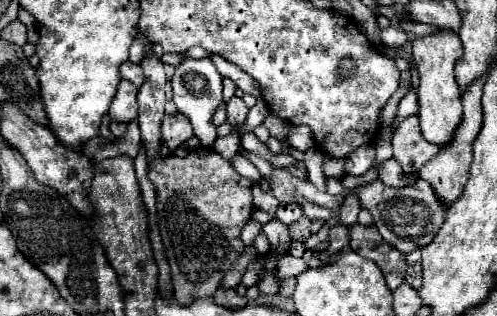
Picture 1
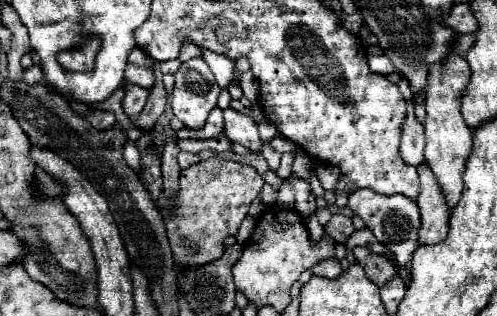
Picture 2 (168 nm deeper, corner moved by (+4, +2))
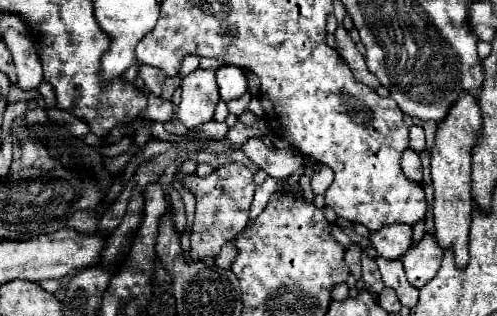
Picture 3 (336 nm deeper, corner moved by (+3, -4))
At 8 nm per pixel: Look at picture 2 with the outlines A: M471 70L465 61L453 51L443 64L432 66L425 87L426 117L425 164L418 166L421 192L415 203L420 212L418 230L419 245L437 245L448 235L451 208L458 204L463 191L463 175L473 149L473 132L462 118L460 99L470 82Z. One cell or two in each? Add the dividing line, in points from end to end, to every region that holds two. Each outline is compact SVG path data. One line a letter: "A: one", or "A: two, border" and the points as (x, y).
A: two, border (424, 164), (435, 176), (435, 181), (439, 186), (443, 199), (450, 208)

